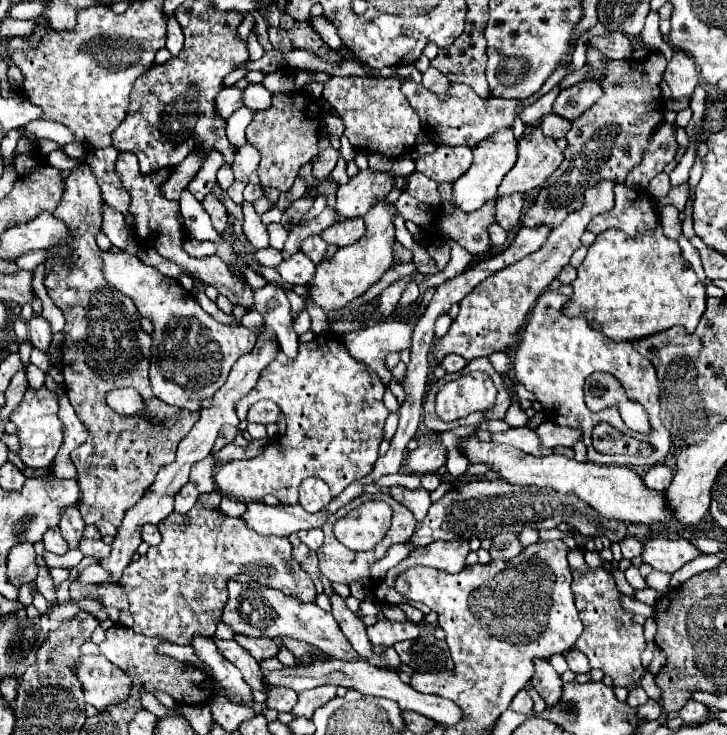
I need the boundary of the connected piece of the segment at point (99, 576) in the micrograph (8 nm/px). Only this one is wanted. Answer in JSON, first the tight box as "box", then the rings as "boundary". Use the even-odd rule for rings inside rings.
{"box":[81,563,109,585],"boundary":[[[99,563],[89,565],[89,569],[81,573],[81,583],[83,585],[87,585],[87,583],[103,583],[103,581],[109,581],[109,573]]]}

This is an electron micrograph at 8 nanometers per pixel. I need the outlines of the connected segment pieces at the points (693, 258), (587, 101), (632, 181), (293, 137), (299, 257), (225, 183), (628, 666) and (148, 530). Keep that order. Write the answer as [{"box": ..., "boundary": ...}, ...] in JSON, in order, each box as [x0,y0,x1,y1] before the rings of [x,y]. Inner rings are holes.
[{"box":[678,234,706,281],"boundary":[[[683,234],[679,237],[678,244],[683,258],[691,265],[691,267],[693,267],[693,270],[699,279],[704,281],[706,279],[706,275],[704,273],[698,251]]]},{"box":[553,81,601,121],"boundary":[[[581,81],[569,89],[563,89],[553,103],[553,113],[573,121],[585,109],[589,109],[601,97],[601,87],[593,81]]]},{"box":[625,123,679,189],"boundary":[[[661,123],[657,131],[649,137],[649,149],[643,155],[643,161],[633,167],[629,173],[625,185],[633,187],[637,185],[639,189],[645,189],[647,183],[663,171],[663,167],[675,159],[675,153],[679,149],[679,143],[675,141],[675,131],[671,123]]]},{"box":[247,91,321,191],"boundary":[[[305,91],[275,93],[273,103],[265,111],[255,111],[247,127],[247,141],[261,153],[257,175],[263,187],[289,191],[297,179],[297,171],[317,155],[317,141],[321,133],[321,107]]]},{"box":[275,251,315,285],"boundary":[[[297,251],[295,255],[291,255],[289,259],[281,261],[275,271],[281,275],[283,281],[291,283],[291,285],[307,285],[309,279],[313,279],[313,271],[315,271],[315,263],[301,251]]]},{"box":[216,165,235,190],"boundary":[[[226,165],[219,168],[216,177],[221,188],[225,190],[227,190],[235,181],[232,169]]]},{"box":[567,549,645,687],"boundary":[[[579,549],[570,550],[567,561],[572,573],[571,589],[575,593],[575,605],[581,613],[581,621],[585,625],[581,637],[577,639],[575,647],[585,653],[589,659],[589,665],[593,669],[601,669],[607,677],[613,679],[615,687],[631,687],[635,685],[645,669],[641,665],[641,653],[645,649],[645,637],[643,627],[635,627],[631,621],[631,613],[621,609],[619,605],[619,593],[617,585],[611,573],[597,567],[591,569],[585,565],[584,554]]]},{"box":[141,525,161,545],"boundary":[[[145,525],[143,531],[141,531],[141,539],[143,539],[147,545],[157,545],[157,543],[161,543],[159,529],[157,529],[155,525]]]}]

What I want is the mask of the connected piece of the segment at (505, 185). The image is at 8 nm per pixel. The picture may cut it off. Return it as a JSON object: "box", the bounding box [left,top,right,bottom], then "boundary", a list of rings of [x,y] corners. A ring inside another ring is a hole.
{"box":[499,127,563,195],"boundary":[[[539,127],[529,129],[517,145],[517,163],[499,185],[499,195],[525,193],[539,187],[561,165],[563,153]]]}

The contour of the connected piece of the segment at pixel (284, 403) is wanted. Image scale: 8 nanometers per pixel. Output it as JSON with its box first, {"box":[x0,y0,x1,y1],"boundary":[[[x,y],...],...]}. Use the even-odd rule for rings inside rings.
{"box":[215,333,389,505],"boundary":[[[321,333],[309,343],[301,343],[297,357],[289,359],[281,349],[269,367],[259,377],[259,383],[255,389],[243,397],[235,407],[240,421],[247,419],[249,409],[259,399],[271,399],[279,405],[279,409],[287,417],[287,431],[285,435],[277,435],[269,439],[265,451],[253,459],[245,461],[229,461],[221,465],[215,473],[215,489],[229,499],[239,501],[259,501],[265,495],[275,495],[279,503],[295,505],[298,503],[299,483],[305,477],[321,477],[333,495],[339,495],[349,483],[365,477],[371,473],[373,463],[379,457],[379,443],[383,441],[383,423],[389,415],[387,407],[383,405],[383,393],[385,385],[381,383],[377,373],[371,373],[363,363],[355,361],[347,349],[345,343],[341,343],[341,337],[333,333]]]}

